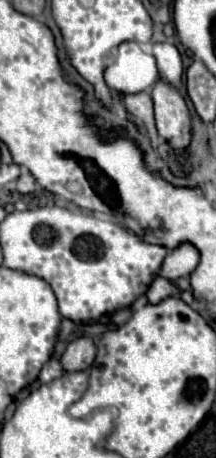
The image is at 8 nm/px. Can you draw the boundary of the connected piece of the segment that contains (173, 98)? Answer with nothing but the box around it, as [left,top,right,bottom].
[151,82,191,154]

